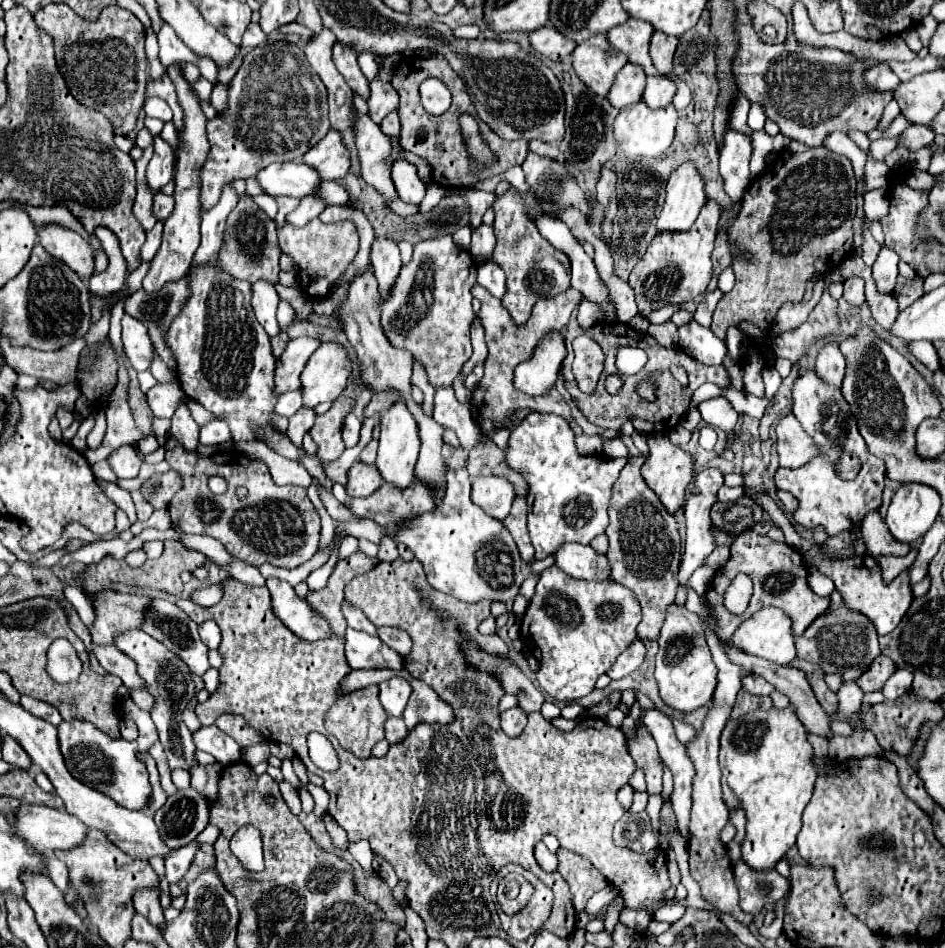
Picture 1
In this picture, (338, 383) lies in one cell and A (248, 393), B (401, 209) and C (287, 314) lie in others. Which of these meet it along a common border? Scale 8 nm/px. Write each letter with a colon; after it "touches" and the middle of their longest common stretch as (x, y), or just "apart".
A: apart
B: apart
C: apart

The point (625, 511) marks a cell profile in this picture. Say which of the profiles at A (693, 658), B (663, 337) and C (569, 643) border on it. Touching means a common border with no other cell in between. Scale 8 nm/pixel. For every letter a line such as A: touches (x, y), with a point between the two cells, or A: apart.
A: touches (664, 619)
B: apart
C: touches (635, 599)

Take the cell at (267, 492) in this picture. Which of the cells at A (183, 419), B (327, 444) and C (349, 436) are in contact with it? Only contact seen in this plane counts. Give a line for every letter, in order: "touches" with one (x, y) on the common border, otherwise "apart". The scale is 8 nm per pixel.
A: touches (181, 444)
B: apart
C: apart

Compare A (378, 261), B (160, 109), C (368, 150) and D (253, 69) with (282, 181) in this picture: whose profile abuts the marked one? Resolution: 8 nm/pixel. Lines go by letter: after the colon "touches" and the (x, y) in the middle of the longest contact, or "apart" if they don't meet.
A: apart
B: apart
C: apart
D: touches (275, 162)

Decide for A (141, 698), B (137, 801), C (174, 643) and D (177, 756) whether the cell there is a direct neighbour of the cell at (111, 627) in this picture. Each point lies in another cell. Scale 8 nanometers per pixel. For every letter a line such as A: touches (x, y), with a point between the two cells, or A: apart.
A: apart
B: apart
C: touches (147, 612)
D: touches (125, 632)

